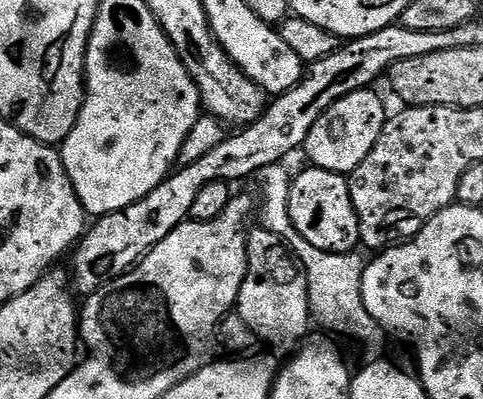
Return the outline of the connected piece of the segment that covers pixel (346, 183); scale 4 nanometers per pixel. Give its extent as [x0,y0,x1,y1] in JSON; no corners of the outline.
[288,166,361,255]

